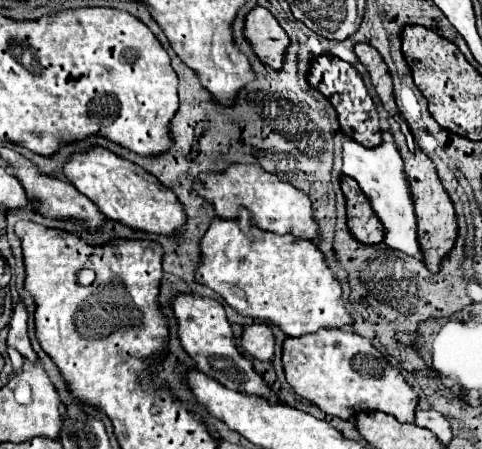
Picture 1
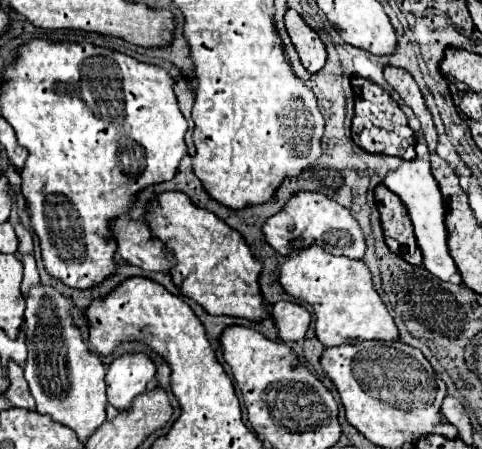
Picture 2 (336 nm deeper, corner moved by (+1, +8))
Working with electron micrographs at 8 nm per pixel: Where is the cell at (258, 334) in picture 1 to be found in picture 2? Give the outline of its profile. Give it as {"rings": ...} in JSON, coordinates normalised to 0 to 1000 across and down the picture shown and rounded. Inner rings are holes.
{"rings":[[[575,673],[562,690],[571,726],[579,735],[579,757],[587,762],[620,762],[633,753],[645,699],[624,682],[608,673]]]}

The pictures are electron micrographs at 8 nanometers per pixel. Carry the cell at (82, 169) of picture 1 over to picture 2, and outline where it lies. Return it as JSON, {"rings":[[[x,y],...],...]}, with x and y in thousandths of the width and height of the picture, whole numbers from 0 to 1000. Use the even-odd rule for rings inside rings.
{"rings":[[[338,428],[326,437],[326,445],[317,445],[305,481],[305,499],[317,526],[334,530],[342,548],[363,566],[367,588],[355,601],[355,619],[380,659],[405,668],[413,682],[421,682],[429,699],[442,699],[442,704],[488,704],[488,708],[508,708],[517,717],[541,717],[558,704],[537,641],[537,610],[541,610],[546,584],[533,579],[521,566],[508,535],[483,508],[463,499],[446,477],[421,463],[405,463],[388,432]]]}

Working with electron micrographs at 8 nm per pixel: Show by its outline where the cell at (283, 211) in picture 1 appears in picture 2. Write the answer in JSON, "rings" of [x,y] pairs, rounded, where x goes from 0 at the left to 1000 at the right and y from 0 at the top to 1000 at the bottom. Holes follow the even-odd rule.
{"rings":[[[620,428],[612,432],[600,454],[571,481],[562,481],[546,503],[554,539],[583,566],[595,570],[604,557],[624,557],[641,548],[670,548],[683,552],[695,570],[724,570],[737,579],[753,579],[761,543],[757,526],[745,508],[745,494],[728,481],[720,463],[666,437],[666,428]]]}

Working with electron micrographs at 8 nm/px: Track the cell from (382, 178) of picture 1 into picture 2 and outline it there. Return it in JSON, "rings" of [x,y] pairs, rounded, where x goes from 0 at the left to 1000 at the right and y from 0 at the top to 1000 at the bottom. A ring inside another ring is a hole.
{"rings":[[[861,352],[861,356],[836,356],[836,365],[807,383],[799,396],[795,396],[795,410],[820,428],[836,454],[844,459],[844,472],[853,481],[853,494],[857,494],[857,508],[861,508],[861,526],[865,526],[865,543],[878,561],[878,588],[882,597],[907,615],[911,624],[936,624],[940,610],[948,610],[948,592],[944,592],[944,579],[936,575],[932,566],[932,548],[927,548],[927,535],[932,535],[932,517],[923,508],[923,472],[927,472],[927,459],[923,459],[923,441],[911,423],[911,410],[907,401],[898,396],[894,388],[894,365],[886,356],[873,356],[873,352]]]}

